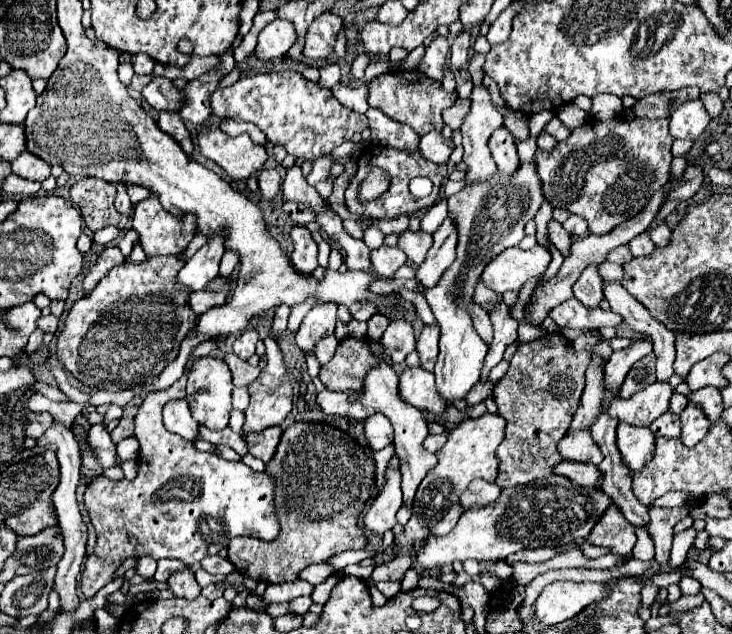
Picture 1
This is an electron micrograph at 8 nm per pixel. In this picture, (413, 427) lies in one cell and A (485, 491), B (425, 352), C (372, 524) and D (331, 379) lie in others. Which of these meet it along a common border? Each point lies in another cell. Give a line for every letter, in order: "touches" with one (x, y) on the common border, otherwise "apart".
A: apart
B: apart
C: touches (402, 496)
D: touches (364, 375)

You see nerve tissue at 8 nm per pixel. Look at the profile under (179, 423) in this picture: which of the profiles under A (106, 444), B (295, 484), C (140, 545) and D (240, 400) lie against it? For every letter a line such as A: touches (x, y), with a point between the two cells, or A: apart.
A: apart
B: apart
C: touches (171, 430)
D: apart

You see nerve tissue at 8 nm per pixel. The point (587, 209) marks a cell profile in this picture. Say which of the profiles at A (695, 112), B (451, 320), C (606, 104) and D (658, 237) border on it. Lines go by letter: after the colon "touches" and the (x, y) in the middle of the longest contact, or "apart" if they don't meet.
A: touches (668, 130)
B: touches (539, 179)
C: touches (606, 119)
D: apart

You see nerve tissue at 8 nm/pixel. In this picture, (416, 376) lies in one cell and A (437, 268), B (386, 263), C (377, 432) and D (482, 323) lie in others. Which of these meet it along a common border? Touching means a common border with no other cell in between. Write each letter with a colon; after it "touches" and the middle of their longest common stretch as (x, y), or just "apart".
A: apart
B: apart
C: apart
D: apart

